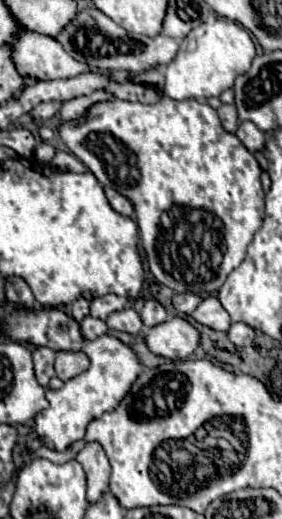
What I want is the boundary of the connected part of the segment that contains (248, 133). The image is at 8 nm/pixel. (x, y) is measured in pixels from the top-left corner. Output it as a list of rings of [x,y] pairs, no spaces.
[[[244,121],[244,123],[238,125],[236,137],[244,143],[244,147],[246,147],[250,153],[264,151],[264,147],[266,147],[264,133],[262,133],[258,127],[254,127],[254,123],[250,123],[250,121]]]

